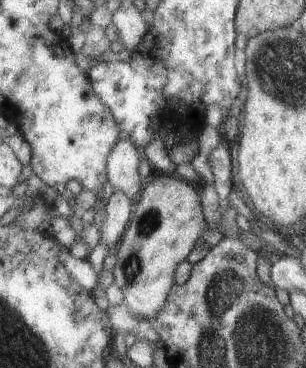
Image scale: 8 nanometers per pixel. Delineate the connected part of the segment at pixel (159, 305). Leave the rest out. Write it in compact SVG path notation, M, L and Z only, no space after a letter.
M164 173L162 176L147 178L140 198L134 201L134 212L126 233L115 249L117 262L112 270L115 284L122 290L124 304L134 317L150 321L166 305L175 284L176 268L188 259L192 248L202 238L205 230L206 223L200 201L200 186L176 173Z

